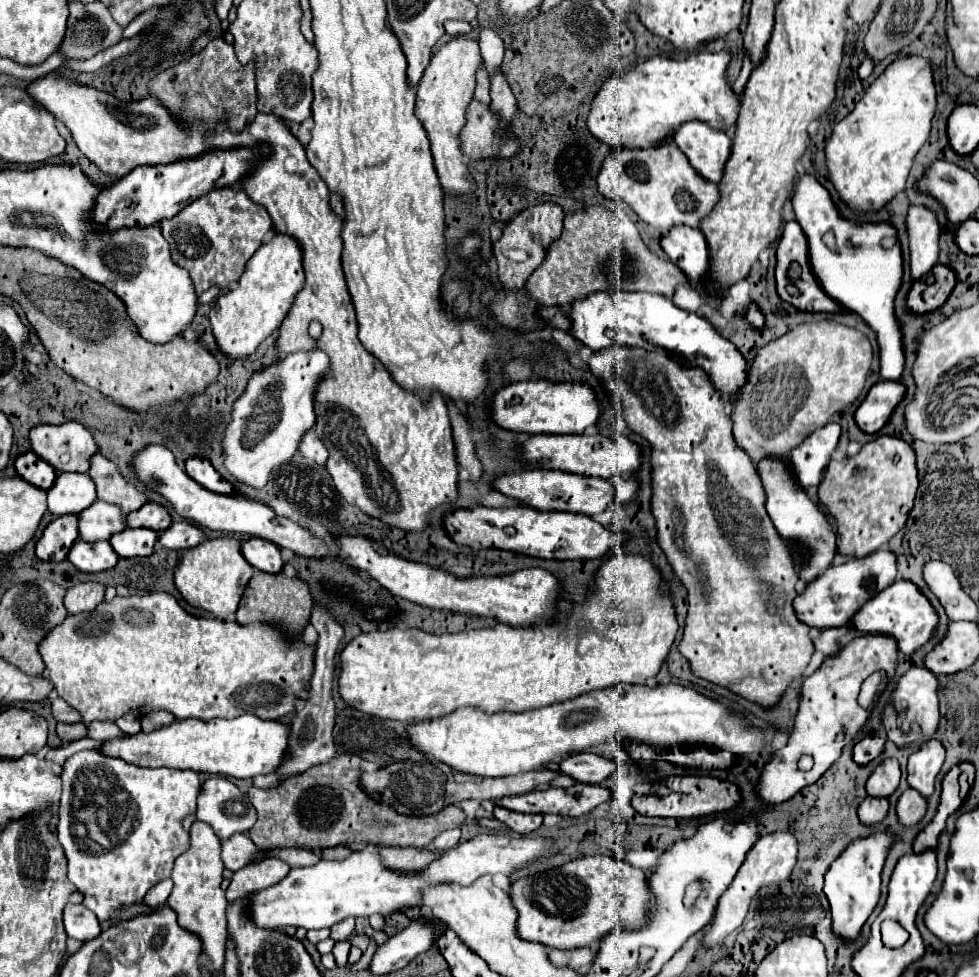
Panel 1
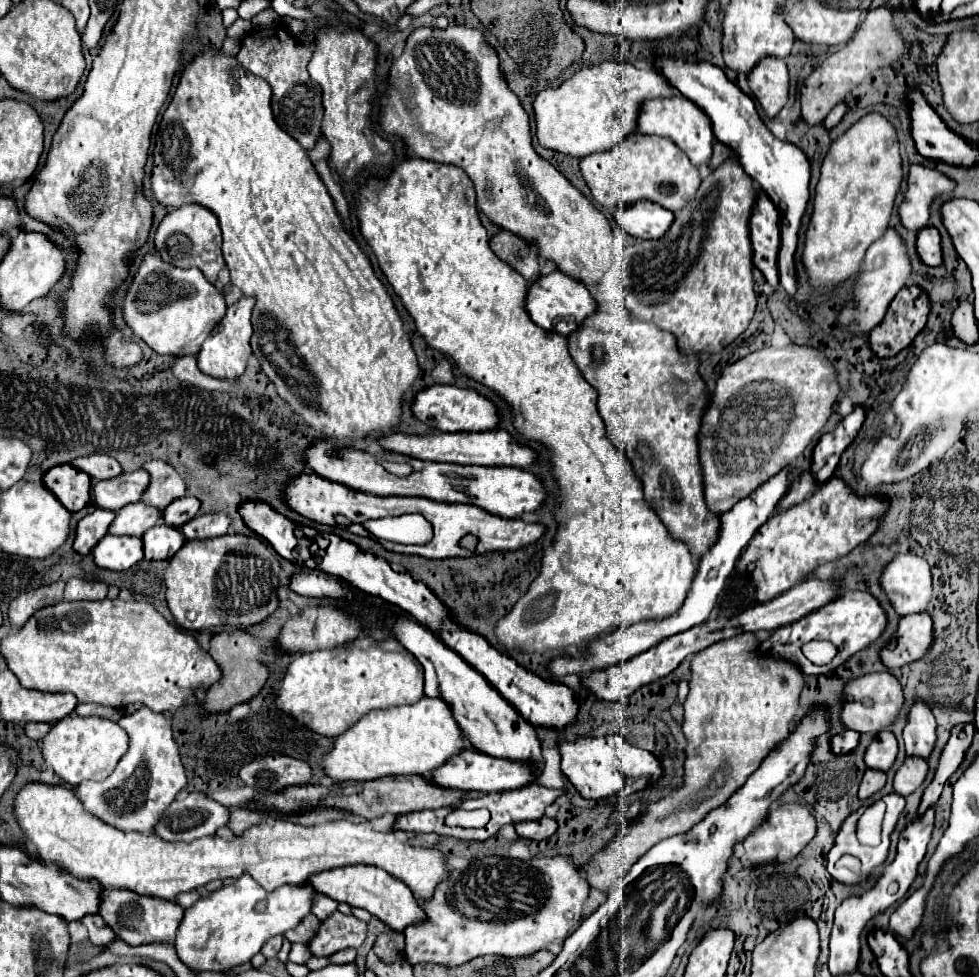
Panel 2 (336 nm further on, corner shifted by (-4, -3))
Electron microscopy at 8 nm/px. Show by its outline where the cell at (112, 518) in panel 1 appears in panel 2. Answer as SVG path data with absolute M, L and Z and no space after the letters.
M142 501L134 505L126 505L116 513L114 523L110 525L112 535L134 535L142 537L150 527L162 521L162 511L150 505L144 505Z

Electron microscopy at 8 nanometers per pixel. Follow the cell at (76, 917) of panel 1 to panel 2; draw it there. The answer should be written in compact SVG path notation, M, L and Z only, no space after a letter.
M86 915L84 919L80 919L84 923L84 927L88 929L90 941L98 947L106 947L114 941L114 931L106 925L106 921L100 915Z

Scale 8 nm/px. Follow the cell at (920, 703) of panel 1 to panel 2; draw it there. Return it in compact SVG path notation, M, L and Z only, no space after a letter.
M888 671L866 673L866 675L854 677L846 683L840 723L846 729L858 731L858 733L878 733L882 729L886 729L896 719L898 711L902 709L902 703L904 703L902 687L892 673L888 673Z

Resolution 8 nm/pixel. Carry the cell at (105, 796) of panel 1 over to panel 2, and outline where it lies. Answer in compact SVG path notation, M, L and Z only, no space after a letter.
M140 707L132 715L124 715L118 725L130 737L126 755L122 761L118 761L110 777L100 783L84 781L78 785L76 795L90 813L98 815L112 827L118 827L122 831L154 833L158 817L176 799L182 787L186 787L186 775L180 763L178 745L172 737L172 719L164 717L162 713L154 713L148 707Z

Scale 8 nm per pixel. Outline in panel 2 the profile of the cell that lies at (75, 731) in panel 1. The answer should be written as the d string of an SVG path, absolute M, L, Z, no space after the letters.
M26 723L26 725L24 725L24 731L26 731L26 735L28 735L30 739L40 741L40 739L44 739L44 735L50 731L50 725L46 725L46 723Z

